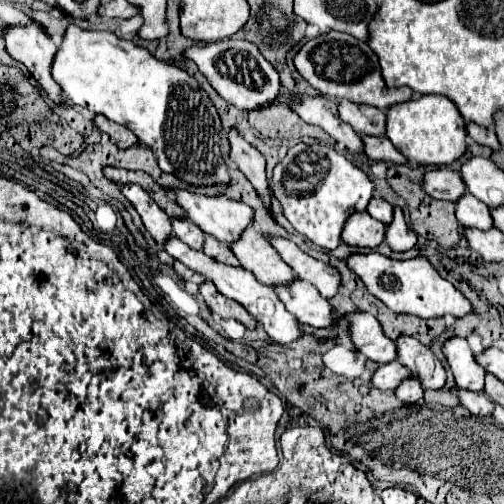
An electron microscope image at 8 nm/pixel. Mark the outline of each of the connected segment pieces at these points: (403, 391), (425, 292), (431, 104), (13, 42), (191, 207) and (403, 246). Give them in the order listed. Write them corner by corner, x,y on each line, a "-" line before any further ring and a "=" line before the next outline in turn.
404,379
396,389
394,389
394,395
398,397
398,399
402,399
404,403
416,403
416,401
420,401
422,399
422,395
424,395
424,389
422,389
422,385
418,383
418,379
=
352,253
348,255
346,265
354,275
362,279
366,289
382,303
386,303
394,313
408,313
416,317
440,317
440,315
462,317
468,311
472,311
464,295
450,281
440,277
426,257
398,261
384,257
380,253
=
420,95
412,101
394,105
386,111
388,117
388,139
394,147
416,165
442,167
450,165
466,153
466,121
458,107
442,95
=
30,21
26,25
8,25
4,27
2,35
8,55
32,73
32,77
46,89
52,101
60,103
62,91
58,91
58,85
50,75
50,59
58,47
46,33
44,25
38,21
=
174,189
176,203
184,209
186,217
194,221
204,233
222,243
232,243
238,233
252,221
252,209
246,203
234,201
226,195
200,195
184,189
=
394,207
392,223
386,227
386,241
392,251
408,251
416,245
416,233
408,229
400,207

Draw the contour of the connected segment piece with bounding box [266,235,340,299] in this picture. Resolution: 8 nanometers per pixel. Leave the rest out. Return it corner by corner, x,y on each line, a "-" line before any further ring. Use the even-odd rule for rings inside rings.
266,235
266,237
272,243
272,247
278,251
282,261
292,267
298,279
312,283
326,299
336,295
336,289
340,287
340,275
334,267
306,255
290,239
284,239
278,235

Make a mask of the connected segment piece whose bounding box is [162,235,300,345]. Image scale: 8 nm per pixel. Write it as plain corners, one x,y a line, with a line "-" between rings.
170,235
162,247
164,247
164,251
166,251
168,255
172,255
172,257
178,259
180,263
184,263
188,269
192,269
194,273
200,273
204,279
212,281
212,283
216,285
216,289
218,289
224,297
234,299
234,301
238,301
240,305
244,305
246,311
248,311
258,323
262,323
264,331
268,333
268,337
270,337
272,341
276,341
276,343
280,343
280,345
286,345
286,343
292,343
294,339
300,337
300,323
294,319
294,315
290,315
290,313
284,309
282,301
274,295
272,287
258,283
250,271
246,271
246,269
242,269
242,267
222,265
222,263
210,259
208,255
204,255
202,251
190,249
186,243
178,241
174,235

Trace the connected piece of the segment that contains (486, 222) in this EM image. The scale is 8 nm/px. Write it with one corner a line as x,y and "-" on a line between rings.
466,193
462,199
458,199
456,219
464,227
474,227
480,231
488,231
490,227
494,227
492,217
490,217
490,209
482,201
474,199
474,195
470,195
470,193

